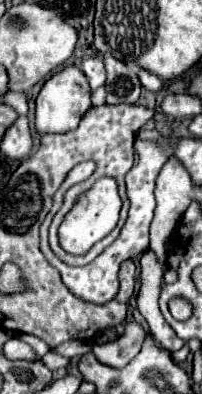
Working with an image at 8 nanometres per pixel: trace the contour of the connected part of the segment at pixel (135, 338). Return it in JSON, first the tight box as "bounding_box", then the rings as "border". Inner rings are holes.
{"bounding_box":[92,321,148,367],"border":[[[130,321],[126,323],[124,333],[118,335],[114,341],[94,343],[92,353],[98,357],[98,361],[110,367],[124,367],[140,353],[140,347],[146,337],[148,337],[148,331],[138,321]]]}

